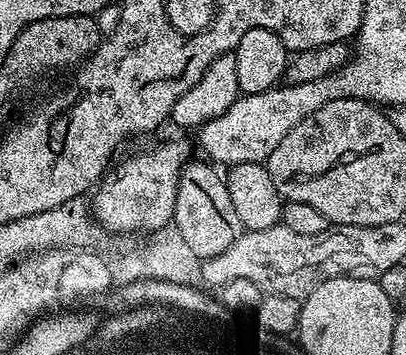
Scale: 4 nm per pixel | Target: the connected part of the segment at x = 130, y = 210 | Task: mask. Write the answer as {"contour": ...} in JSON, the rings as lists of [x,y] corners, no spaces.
{"contour":[[[167,140],[148,152],[139,152],[121,164],[114,165],[113,171],[98,185],[94,193],[93,211],[96,220],[111,232],[145,232],[152,234],[156,229],[170,225],[175,218],[175,203],[177,202],[177,186],[183,173],[183,167],[192,159],[191,144],[187,140]]]}

